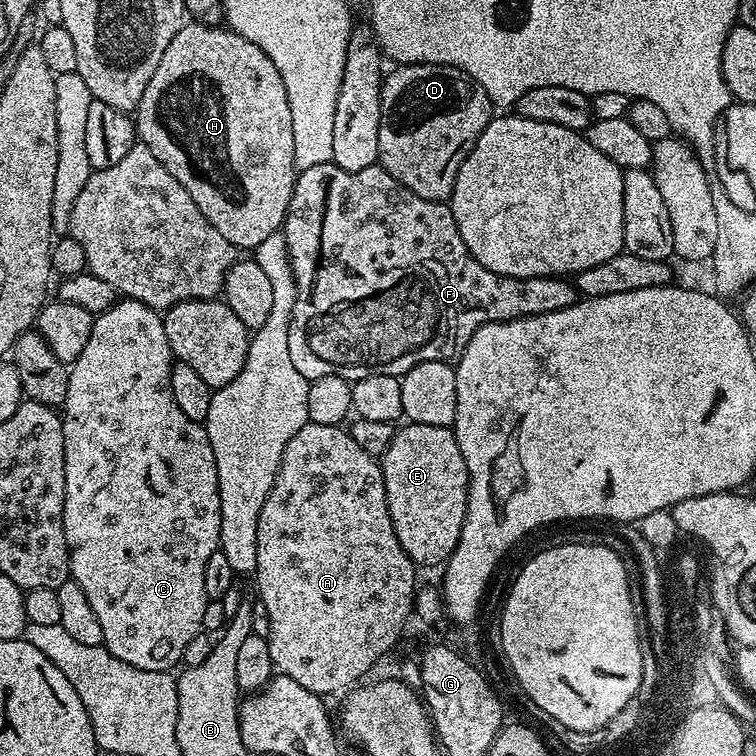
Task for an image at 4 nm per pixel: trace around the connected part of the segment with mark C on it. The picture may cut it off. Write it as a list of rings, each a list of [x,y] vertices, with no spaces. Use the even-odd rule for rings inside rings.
[[[127,298],[117,299],[115,304],[112,304],[105,312],[102,312],[93,319],[89,340],[87,340],[82,354],[78,354],[78,358],[73,360],[69,367],[66,402],[62,406],[62,419],[64,421],[64,465],[66,466],[64,533],[66,534],[66,542],[68,543],[68,567],[70,569],[71,579],[75,580],[78,586],[82,586],[82,594],[86,594],[86,598],[90,601],[90,607],[93,608],[99,624],[102,625],[102,634],[104,635],[103,646],[108,649],[110,654],[114,655],[115,658],[121,659],[122,662],[129,663],[130,666],[137,667],[139,670],[162,672],[174,669],[175,664],[183,658],[184,651],[191,646],[192,639],[194,639],[199,632],[202,632],[204,611],[206,610],[206,606],[210,603],[208,588],[204,585],[204,575],[208,572],[208,563],[211,562],[212,555],[217,555],[220,546],[220,491],[218,490],[218,466],[214,462],[214,450],[210,446],[208,431],[205,430],[203,423],[199,420],[186,418],[186,414],[182,414],[182,410],[178,410],[178,402],[174,402],[174,390],[170,390],[170,370],[172,369],[173,363],[174,357],[170,350],[170,342],[166,338],[163,315],[161,315],[157,309],[146,306],[137,300],[129,300]]]

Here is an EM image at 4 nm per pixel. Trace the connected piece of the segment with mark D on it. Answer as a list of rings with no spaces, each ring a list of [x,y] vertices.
[[[402,64],[393,69],[381,86],[378,163],[414,194],[447,201],[462,162],[493,118],[493,102],[478,82],[449,64]]]

